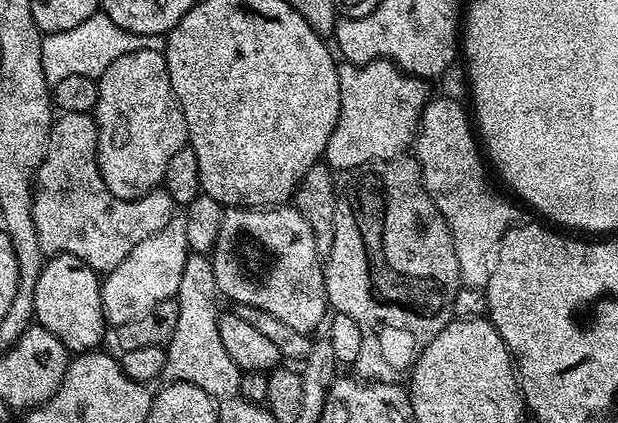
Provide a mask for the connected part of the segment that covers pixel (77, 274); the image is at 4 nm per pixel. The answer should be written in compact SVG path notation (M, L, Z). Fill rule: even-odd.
M55 254L47 257L40 272L40 280L36 280L34 317L37 325L52 332L52 336L56 336L56 340L60 340L60 344L64 344L67 351L85 352L95 349L99 345L98 341L101 340L102 333L108 330L108 323L102 311L102 283L99 271L71 254Z

